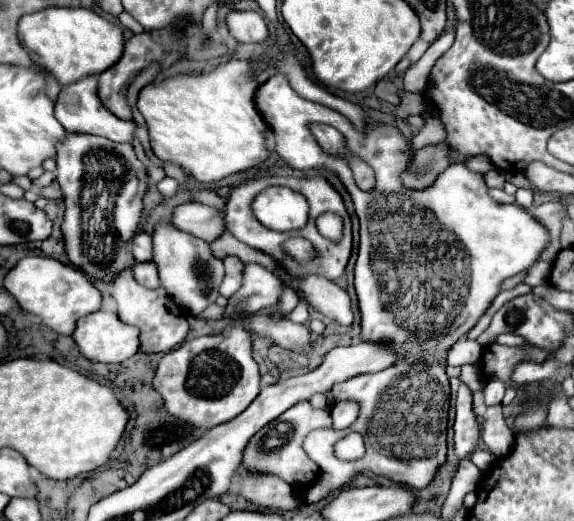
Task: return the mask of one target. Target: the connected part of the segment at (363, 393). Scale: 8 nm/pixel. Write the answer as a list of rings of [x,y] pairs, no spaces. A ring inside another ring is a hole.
[[[275,73],[271,75],[255,95],[255,103],[263,121],[271,125],[275,133],[275,151],[293,167],[293,169],[315,169],[325,167],[337,173],[339,181],[349,191],[355,213],[361,223],[361,243],[359,243],[359,257],[355,263],[355,289],[359,297],[359,311],[361,311],[361,339],[369,343],[389,343],[395,353],[399,355],[397,361],[377,373],[357,375],[349,381],[335,385],[333,397],[337,401],[357,401],[359,403],[359,417],[357,421],[347,427],[345,431],[333,428],[316,429],[308,434],[303,449],[305,453],[318,464],[319,477],[307,487],[305,499],[307,503],[317,503],[317,499],[325,499],[329,493],[347,487],[353,477],[361,471],[373,471],[375,475],[387,477],[395,483],[409,485],[413,489],[425,489],[437,469],[447,459],[447,411],[449,411],[449,377],[445,373],[447,367],[447,351],[457,343],[463,335],[467,335],[475,323],[485,315],[491,307],[493,299],[501,291],[501,283],[525,269],[529,269],[541,255],[541,251],[549,245],[549,233],[535,217],[521,209],[519,205],[503,205],[491,199],[487,193],[484,175],[473,173],[463,165],[449,165],[433,185],[423,191],[407,189],[401,183],[401,173],[409,165],[413,155],[411,143],[403,137],[403,133],[395,125],[374,122],[368,124],[363,131],[355,129],[353,123],[343,117],[339,111],[333,111],[325,105],[307,101],[299,97],[285,75]],[[311,123],[327,123],[339,129],[345,139],[347,147],[355,151],[373,171],[375,171],[375,187],[371,191],[361,191],[349,169],[345,159],[335,159],[327,155],[319,143],[315,141],[309,125]],[[349,433],[361,433],[365,439],[367,453],[363,459],[357,461],[341,461],[334,453],[335,441]]]

